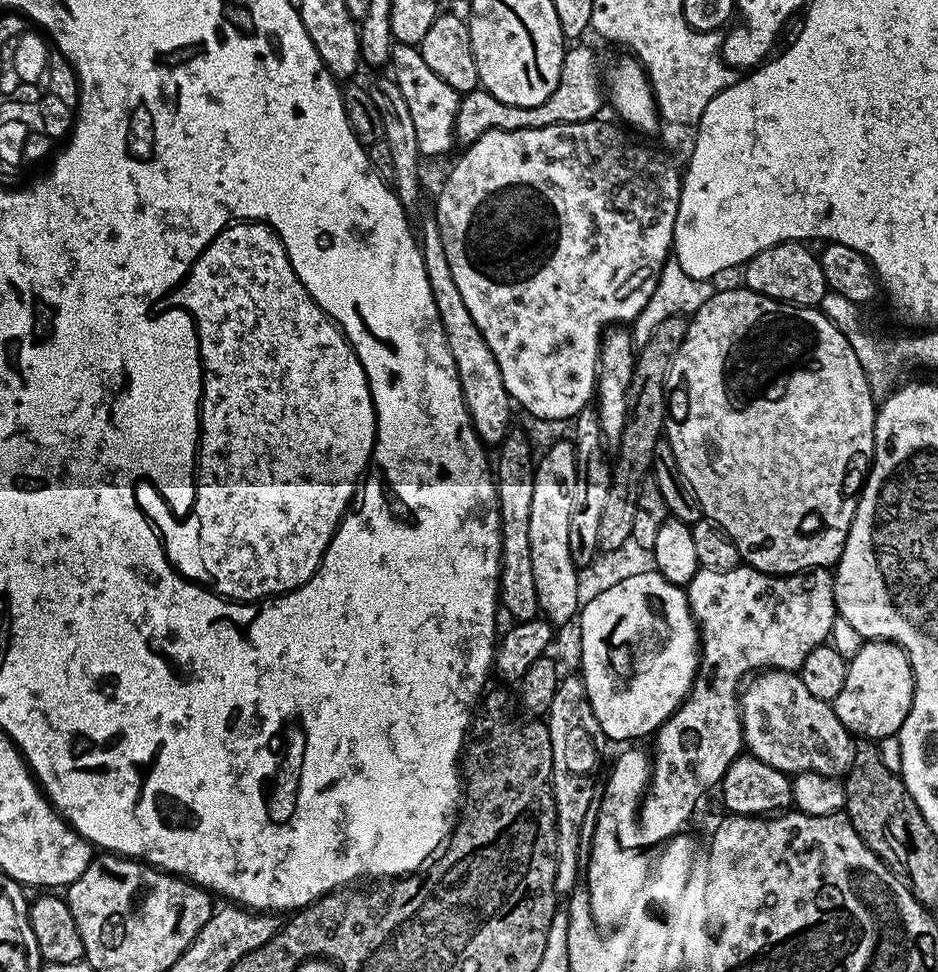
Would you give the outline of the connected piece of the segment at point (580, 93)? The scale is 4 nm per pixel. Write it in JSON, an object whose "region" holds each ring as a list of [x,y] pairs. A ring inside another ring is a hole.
{"region":[[[569,47],[564,53],[564,65],[554,94],[550,94],[550,98],[546,98],[546,102],[538,106],[523,108],[507,104],[494,98],[494,94],[483,90],[463,93],[456,115],[456,144],[460,146],[473,144],[475,140],[482,138],[482,134],[492,132],[495,128],[503,128],[509,132],[594,120],[601,115],[600,107],[603,104],[605,107],[606,88],[602,83],[602,68],[600,72],[600,64],[596,61],[595,54],[588,48]]]}

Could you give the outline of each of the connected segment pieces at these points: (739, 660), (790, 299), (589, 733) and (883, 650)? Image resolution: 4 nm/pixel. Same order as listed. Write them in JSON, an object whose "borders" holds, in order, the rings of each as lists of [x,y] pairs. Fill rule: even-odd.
{"borders":[[[[741,566],[739,568],[735,568],[734,570],[706,570],[705,568],[699,568],[698,571],[694,574],[694,578],[691,582],[686,585],[686,591],[688,593],[688,609],[692,611],[692,617],[696,619],[696,627],[700,634],[700,666],[696,669],[696,680],[692,684],[692,688],[688,692],[688,696],[681,702],[679,708],[677,708],[675,714],[671,716],[671,718],[666,721],[666,723],[661,727],[657,728],[654,733],[654,741],[656,740],[656,756],[651,757],[652,761],[652,779],[648,781],[648,790],[644,793],[644,799],[640,802],[640,838],[641,841],[645,845],[648,844],[656,844],[655,846],[663,845],[665,842],[672,839],[673,836],[681,835],[685,831],[684,823],[687,822],[688,819],[692,816],[692,811],[696,808],[696,803],[699,802],[700,799],[703,798],[704,795],[707,794],[708,791],[715,789],[717,785],[719,785],[720,781],[724,779],[724,775],[726,774],[726,770],[729,766],[736,761],[736,757],[741,755],[742,749],[745,747],[744,742],[744,728],[740,725],[740,697],[738,693],[741,691],[742,685],[745,683],[746,678],[751,677],[753,674],[757,672],[762,672],[765,670],[771,670],[774,668],[781,668],[784,672],[796,672],[804,663],[806,662],[806,658],[814,651],[814,649],[821,647],[831,637],[832,635],[832,627],[834,626],[834,622],[838,618],[838,613],[836,611],[836,595],[834,594],[834,576],[828,568],[814,568],[806,572],[798,572],[795,574],[789,574],[786,576],[778,576],[771,572],[759,572],[756,568],[750,568],[747,566]]],[[[804,242],[775,244],[766,250],[756,252],[754,258],[743,265],[743,287],[754,290],[766,298],[780,300],[784,304],[816,306],[828,291],[826,278],[822,278],[822,266],[815,251],[811,252]]],[[[579,674],[567,676],[559,681],[554,694],[554,702],[550,702],[546,713],[546,723],[552,747],[552,792],[556,796],[556,890],[560,894],[569,894],[582,876],[582,852],[580,856],[580,827],[584,819],[589,819],[598,796],[598,780],[592,777],[592,771],[600,760],[600,751],[606,745],[606,737],[602,726],[598,726],[598,718],[594,718],[594,706],[590,706],[590,698],[586,694],[584,678]]],[[[869,640],[860,647],[858,654],[854,654],[854,658],[848,661],[842,694],[838,694],[838,698],[831,701],[831,706],[838,714],[842,726],[846,726],[846,730],[852,733],[853,737],[879,742],[899,733],[902,722],[906,722],[906,714],[910,714],[913,698],[914,678],[906,654],[889,640]]]]}

